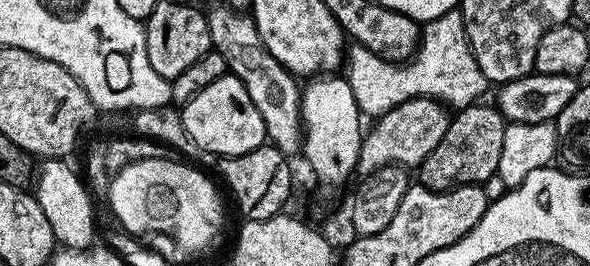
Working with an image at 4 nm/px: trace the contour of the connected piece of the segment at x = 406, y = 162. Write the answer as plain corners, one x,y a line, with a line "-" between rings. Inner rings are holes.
409,99
393,107
391,111
385,111
383,115
377,116
373,120
374,128
371,131
369,128
362,136
362,148
358,158
357,174
365,177
373,171
379,171
381,167
395,166
403,169
421,167
428,157
428,153
432,153
432,149
436,149
436,145
440,145
440,140
443,139
444,133
448,133
448,125
451,118
451,112
443,104
439,103
437,99

